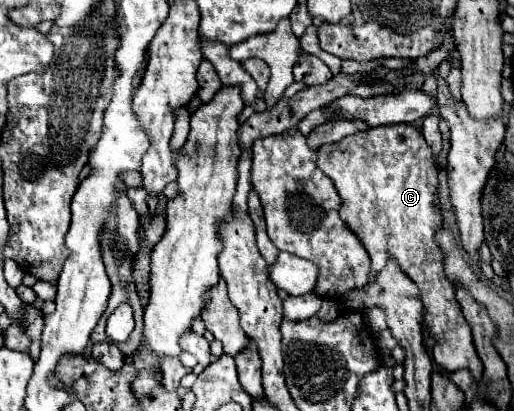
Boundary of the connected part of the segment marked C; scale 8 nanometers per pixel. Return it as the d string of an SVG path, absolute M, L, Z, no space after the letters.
M398 123L398 125L372 127L372 129L368 129L368 131L358 131L358 133L354 133L354 135L348 135L348 137L344 137L344 139L336 141L336 143L322 145L322 147L318 149L318 167L334 181L334 185L336 185L340 197L342 197L340 217L342 217L344 223L348 223L348 227L360 237L360 241L364 243L366 251L370 253L370 259L372 259L370 281L372 281L372 277L386 265L388 257L394 255L396 261L398 261L398 265L404 269L404 273L408 273L408 277L420 287L420 299L422 299L422 303L424 303L424 325L430 329L432 337L438 341L438 343L434 345L434 359L436 359L436 363L438 363L444 371L448 371L448 373L458 371L458 369L470 369L474 379L479 383L482 380L483 364L482 361L480 361L480 357L478 357L478 353L476 353L476 349L474 349L474 341L472 341L470 327L468 327L468 323L466 323L466 319L464 319L464 315L462 315L462 309L460 309L460 305L458 305L458 301L456 301L456 297L454 297L452 281L448 281L448 277L444 277L444 255L440 253L440 245L436 245L436 239L434 239L436 229L440 229L440 225L442 225L442 215L440 215L440 207L438 207L438 177L436 177L436 165L434 165L434 159L432 159L432 149L426 145L422 133L420 133L412 123L408 123L408 125Z

